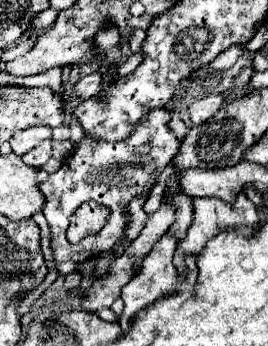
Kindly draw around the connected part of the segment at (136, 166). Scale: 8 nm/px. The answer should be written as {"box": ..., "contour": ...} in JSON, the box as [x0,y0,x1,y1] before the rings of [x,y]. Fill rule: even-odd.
{"box":[40,107,182,263],"contour":[[[162,107],[162,109],[152,109],[142,121],[134,125],[134,129],[130,131],[130,137],[122,141],[100,141],[92,135],[84,135],[80,145],[76,145],[76,149],[64,159],[62,167],[40,185],[42,193],[46,195],[46,205],[42,213],[52,231],[52,251],[58,263],[66,263],[66,261],[82,263],[90,257],[96,257],[98,253],[112,249],[124,237],[130,201],[136,199],[140,193],[146,193],[152,189],[154,185],[152,177],[160,175],[166,163],[180,149],[182,141],[168,127],[170,119],[172,119],[172,111]],[[122,157],[128,157],[130,161],[128,159],[122,161]],[[92,199],[108,205],[112,209],[112,217],[100,233],[90,235],[74,245],[66,239],[68,217],[76,211],[80,203],[92,201]]]}

